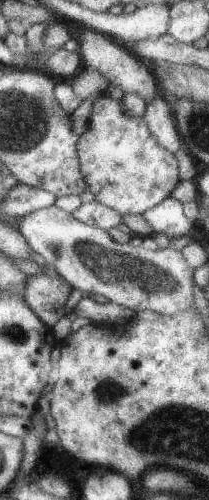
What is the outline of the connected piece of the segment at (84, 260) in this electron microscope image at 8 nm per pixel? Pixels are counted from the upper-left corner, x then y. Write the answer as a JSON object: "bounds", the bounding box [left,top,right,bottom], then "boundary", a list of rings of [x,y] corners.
{"bounds":[17,204,193,315],"boundary":[[[55,204],[22,215],[17,220],[17,231],[26,239],[28,246],[40,254],[45,262],[71,288],[77,288],[83,294],[100,294],[111,303],[137,311],[152,310],[157,315],[175,315],[180,311],[193,308],[193,268],[188,266],[181,251],[166,247],[154,251],[144,247],[133,247],[128,243],[112,240],[108,232],[80,222],[73,214],[58,208]]]}

